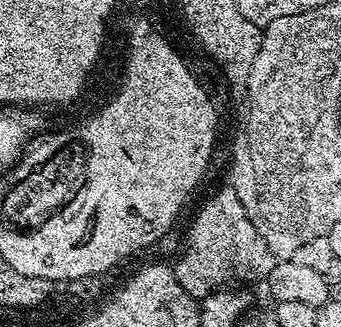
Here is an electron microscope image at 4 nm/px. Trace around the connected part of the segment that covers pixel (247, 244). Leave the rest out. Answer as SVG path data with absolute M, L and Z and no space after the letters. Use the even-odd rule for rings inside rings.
M223 190L199 210L186 240L186 249L172 271L175 280L191 298L205 298L231 286L250 286L246 284L253 280L265 281L275 263L275 257L248 222L238 199L233 192Z

